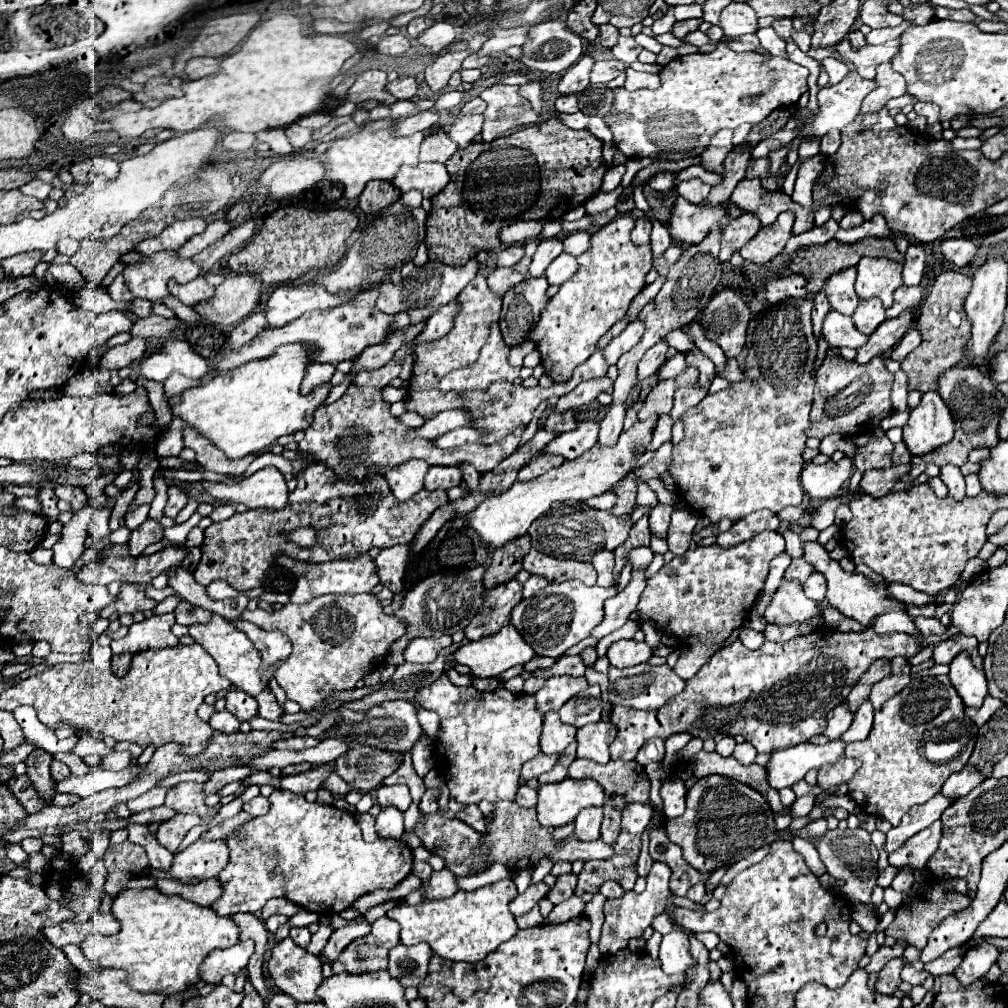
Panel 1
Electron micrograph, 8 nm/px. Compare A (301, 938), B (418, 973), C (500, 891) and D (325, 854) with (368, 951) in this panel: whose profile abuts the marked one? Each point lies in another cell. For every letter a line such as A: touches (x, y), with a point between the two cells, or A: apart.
A: apart
B: touches (388, 954)
C: touches (398, 924)
D: apart

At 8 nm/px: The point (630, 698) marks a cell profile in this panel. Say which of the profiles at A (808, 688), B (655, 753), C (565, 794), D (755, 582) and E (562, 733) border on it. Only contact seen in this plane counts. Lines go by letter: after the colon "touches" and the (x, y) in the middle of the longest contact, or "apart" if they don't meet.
A: touches (650, 709)
B: apart
C: apart
D: touches (677, 674)
E: apart

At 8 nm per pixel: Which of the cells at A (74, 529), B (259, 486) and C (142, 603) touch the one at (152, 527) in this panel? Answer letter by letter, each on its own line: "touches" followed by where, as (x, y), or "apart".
A: apart
B: apart
C: apart

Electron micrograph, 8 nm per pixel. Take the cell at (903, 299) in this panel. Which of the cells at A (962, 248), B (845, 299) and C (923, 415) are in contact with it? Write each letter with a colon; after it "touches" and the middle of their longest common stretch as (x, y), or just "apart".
A: apart
B: apart
C: apart

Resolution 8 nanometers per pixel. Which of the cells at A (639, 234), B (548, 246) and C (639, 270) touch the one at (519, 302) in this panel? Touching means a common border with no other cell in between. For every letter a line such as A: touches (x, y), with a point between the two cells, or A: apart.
A: apart
B: touches (536, 277)
C: touches (539, 317)

